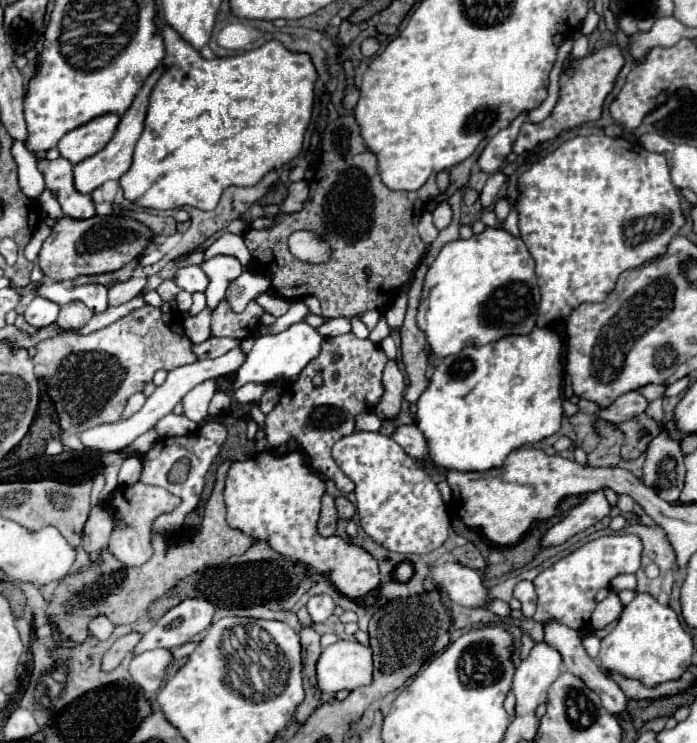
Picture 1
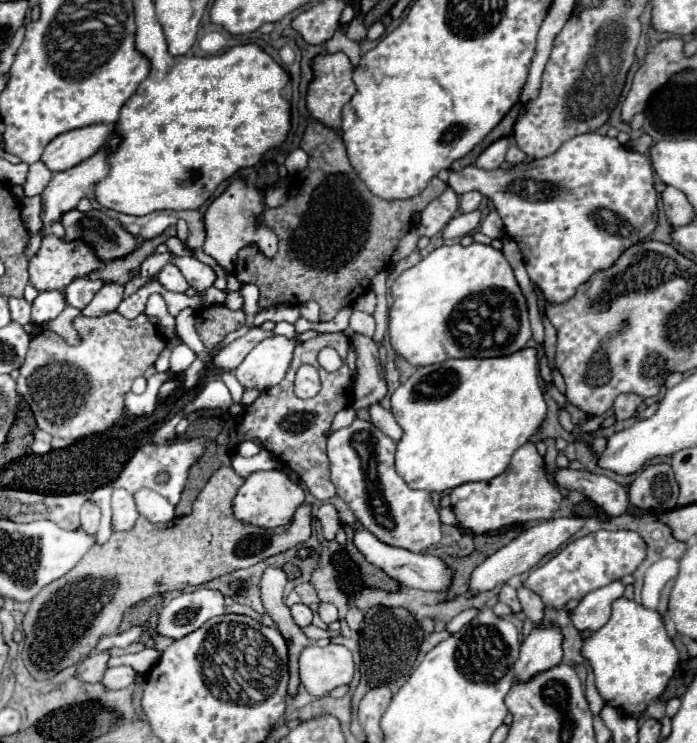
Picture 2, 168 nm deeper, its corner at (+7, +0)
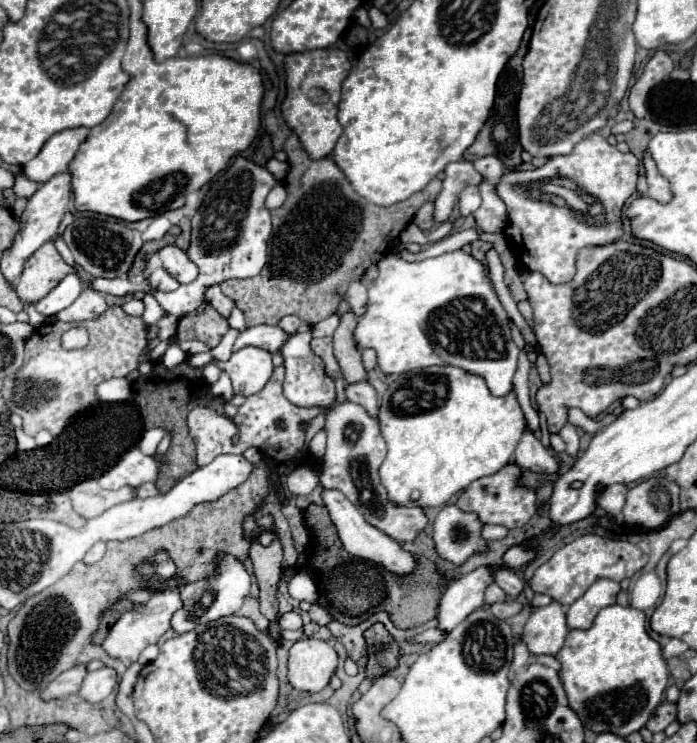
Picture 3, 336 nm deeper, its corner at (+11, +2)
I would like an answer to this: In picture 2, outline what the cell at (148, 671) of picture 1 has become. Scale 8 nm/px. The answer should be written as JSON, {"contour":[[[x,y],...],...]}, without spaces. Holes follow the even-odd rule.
{"contour":[[[116,666],[116,668],[108,668],[102,682],[108,686],[108,688],[126,688],[130,686],[134,680],[136,680],[136,670],[132,666]]]}

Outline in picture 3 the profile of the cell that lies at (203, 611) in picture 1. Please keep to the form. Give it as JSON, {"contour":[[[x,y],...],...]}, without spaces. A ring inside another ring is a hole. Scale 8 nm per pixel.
{"contour":[[[218,552],[214,558],[214,572],[210,578],[184,584],[180,588],[184,608],[178,610],[172,618],[172,628],[176,632],[190,632],[196,628],[196,624],[208,624],[212,620],[218,620],[222,616],[236,614],[244,602],[244,598],[250,594],[250,576],[242,564],[242,560],[234,558],[232,554]]]}

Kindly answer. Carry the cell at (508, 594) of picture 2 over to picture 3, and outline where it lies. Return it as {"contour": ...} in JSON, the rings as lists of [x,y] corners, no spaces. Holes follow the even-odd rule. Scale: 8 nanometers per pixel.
{"contour":[[[490,584],[486,588],[486,598],[484,598],[486,604],[496,604],[496,602],[504,602],[504,600],[506,600],[506,594],[504,594],[504,590],[500,590],[500,586]]]}

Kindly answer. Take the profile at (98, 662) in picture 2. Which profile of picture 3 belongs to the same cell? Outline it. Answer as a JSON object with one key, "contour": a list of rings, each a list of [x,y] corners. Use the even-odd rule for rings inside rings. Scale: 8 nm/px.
{"contour":[[[86,664],[74,666],[70,670],[66,670],[64,674],[60,674],[56,680],[52,680],[42,692],[40,698],[42,700],[60,700],[60,698],[68,698],[72,694],[76,694],[80,690],[80,682],[86,676]]]}

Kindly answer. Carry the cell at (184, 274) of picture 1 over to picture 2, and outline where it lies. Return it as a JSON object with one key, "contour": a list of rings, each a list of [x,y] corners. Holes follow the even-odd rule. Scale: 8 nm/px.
{"contour":[[[166,264],[162,268],[162,272],[158,274],[158,282],[172,292],[186,292],[190,288],[190,284],[186,282],[186,278],[182,276],[182,272],[174,266],[174,264]]]}

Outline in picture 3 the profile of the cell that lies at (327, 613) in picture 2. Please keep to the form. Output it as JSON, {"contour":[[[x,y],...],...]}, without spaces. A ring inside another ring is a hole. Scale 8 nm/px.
{"contour":[[[298,570],[290,582],[288,582],[288,594],[294,598],[294,600],[306,600],[310,604],[316,602],[316,586],[312,582],[312,578],[304,572],[304,570]]]}

